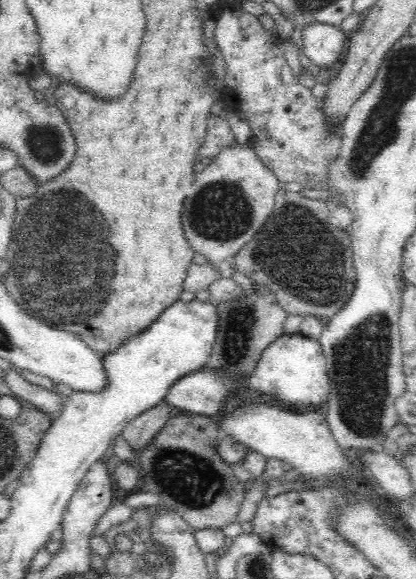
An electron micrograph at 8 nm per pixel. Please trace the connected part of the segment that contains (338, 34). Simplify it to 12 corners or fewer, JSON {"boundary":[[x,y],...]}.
{"boundary":[[313,24],[302,55],[327,69],[338,64],[347,36]]}

